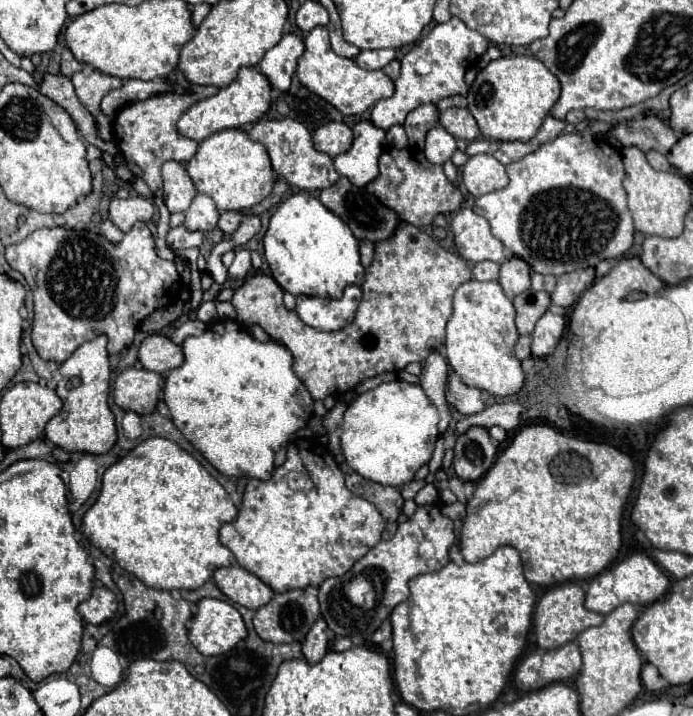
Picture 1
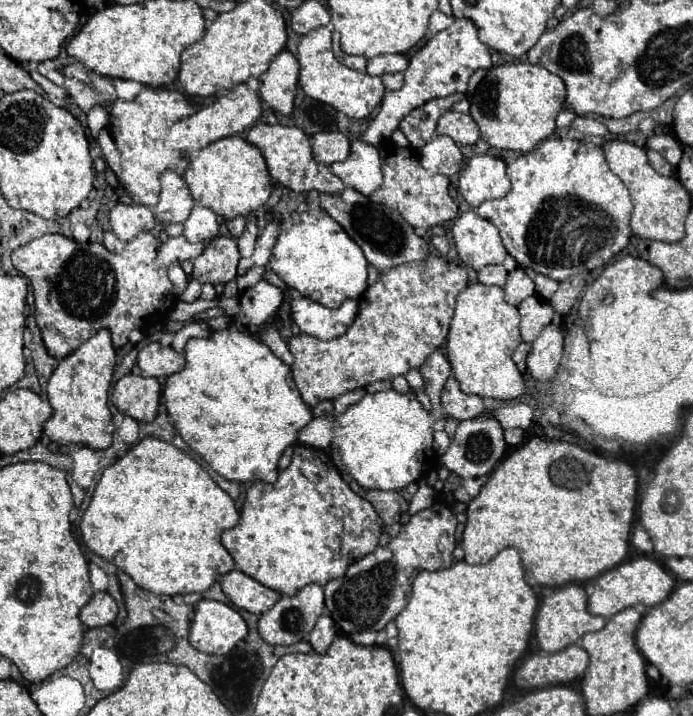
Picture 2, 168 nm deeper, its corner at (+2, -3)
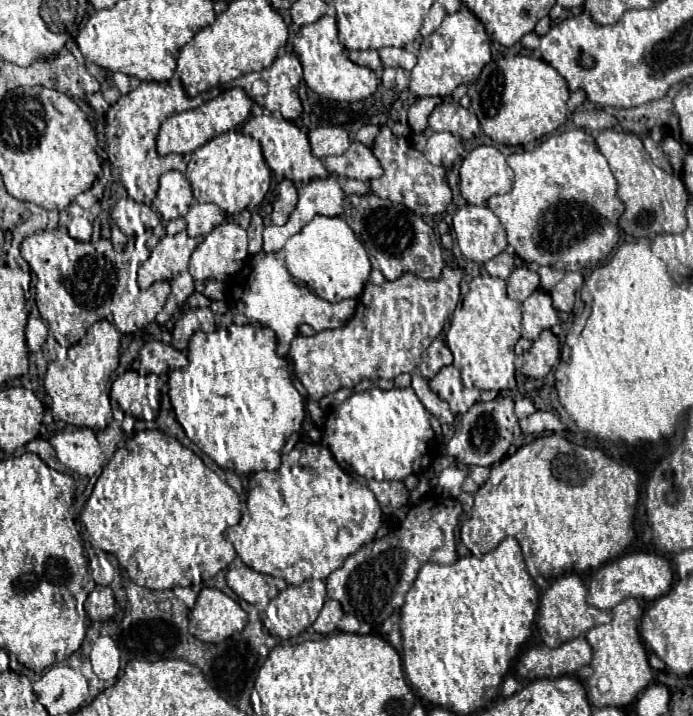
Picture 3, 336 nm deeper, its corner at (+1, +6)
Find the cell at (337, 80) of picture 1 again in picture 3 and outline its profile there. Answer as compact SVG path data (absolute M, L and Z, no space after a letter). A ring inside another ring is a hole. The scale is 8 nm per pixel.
M330 15L320 17L316 23L300 27L300 31L294 37L294 51L302 63L304 69L304 81L306 85L334 101L364 101L370 95L374 95L378 87L378 75L368 69L352 63L346 57L346 49L338 39L338 29L336 29L336 19Z

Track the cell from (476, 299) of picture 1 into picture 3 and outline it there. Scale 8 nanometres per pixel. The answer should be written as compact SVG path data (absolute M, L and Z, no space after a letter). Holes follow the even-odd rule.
M480 275L470 281L470 291L464 295L450 319L445 341L454 355L454 367L461 371L464 387L480 391L516 389L514 345L520 339L522 305L506 293L506 281L490 275Z

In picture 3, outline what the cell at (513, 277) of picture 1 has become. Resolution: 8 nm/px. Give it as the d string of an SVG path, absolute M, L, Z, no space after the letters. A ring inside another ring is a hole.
M526 265L516 267L512 271L512 275L508 277L508 295L512 299L524 301L536 289L540 289L540 277L538 277L538 273L530 271Z

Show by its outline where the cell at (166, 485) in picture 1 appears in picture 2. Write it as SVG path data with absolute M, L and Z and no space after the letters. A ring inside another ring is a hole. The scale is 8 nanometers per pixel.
M149 436L139 440L123 458L103 470L78 529L81 539L93 552L125 570L137 586L157 596L173 597L203 592L223 574L233 570L233 558L219 536L223 530L235 526L237 518L239 514L231 496L211 480L199 462L177 446Z

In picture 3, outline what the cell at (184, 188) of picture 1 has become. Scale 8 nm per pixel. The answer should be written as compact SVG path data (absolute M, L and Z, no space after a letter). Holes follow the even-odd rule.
M166 171L160 177L160 189L156 199L152 201L152 209L160 213L164 221L170 221L184 217L192 203L194 195L186 175L180 171Z

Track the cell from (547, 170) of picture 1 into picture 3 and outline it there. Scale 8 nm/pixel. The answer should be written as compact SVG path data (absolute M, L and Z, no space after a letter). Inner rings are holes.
M572 129L558 135L542 139L536 149L514 153L508 157L508 165L514 169L514 185L506 195L496 195L488 199L488 207L496 211L496 217L506 229L508 245L526 263L536 261L538 265L548 265L558 271L580 271L586 267L596 267L604 261L620 239L618 219L624 213L624 203L618 197L618 183L608 167L608 161L596 147L592 135L584 129Z

